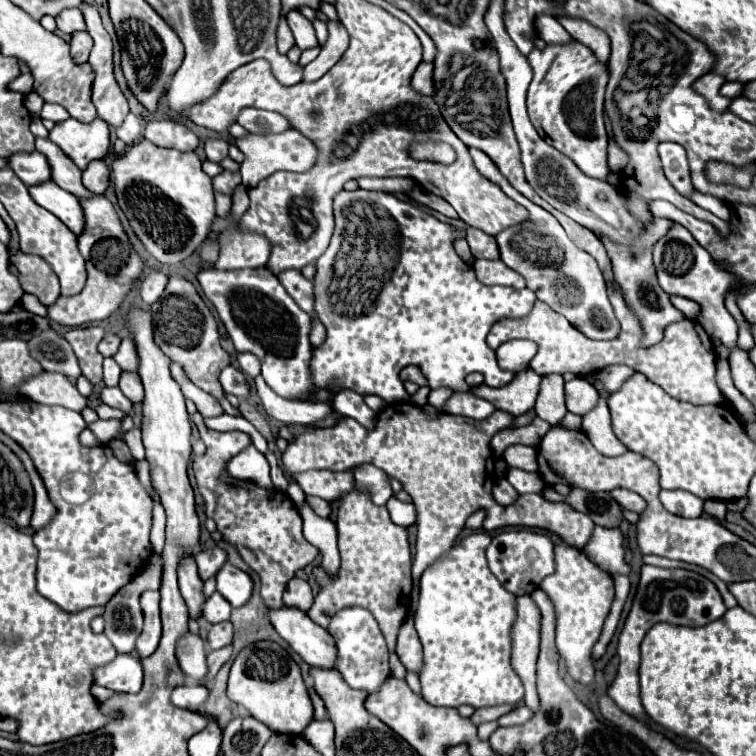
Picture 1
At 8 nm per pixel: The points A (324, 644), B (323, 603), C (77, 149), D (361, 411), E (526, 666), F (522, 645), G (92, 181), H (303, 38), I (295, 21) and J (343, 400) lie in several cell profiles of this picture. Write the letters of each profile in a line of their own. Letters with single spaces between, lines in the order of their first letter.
A
B
C
D J
E F
G
H I

